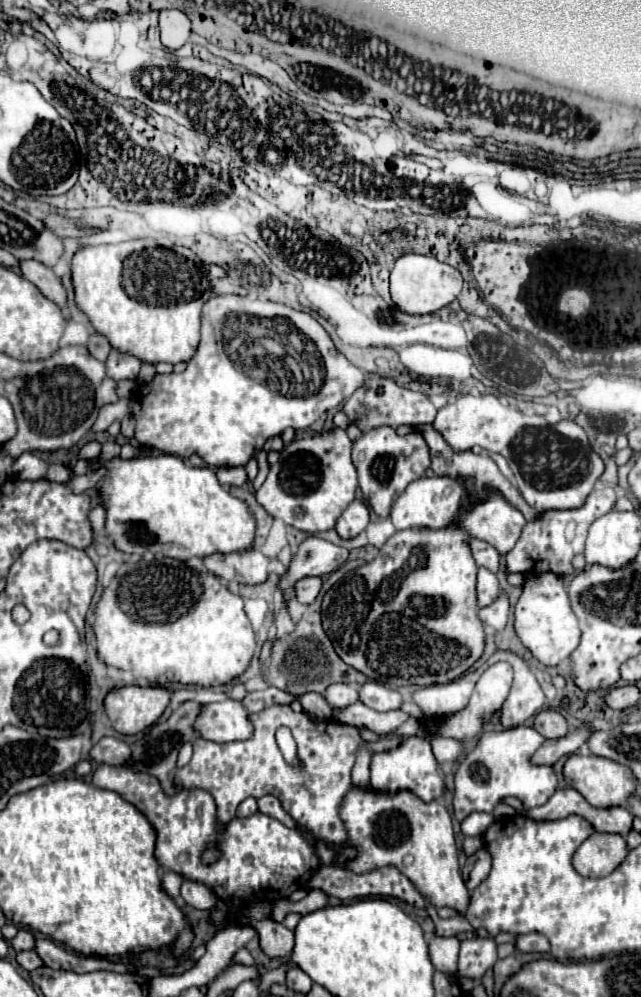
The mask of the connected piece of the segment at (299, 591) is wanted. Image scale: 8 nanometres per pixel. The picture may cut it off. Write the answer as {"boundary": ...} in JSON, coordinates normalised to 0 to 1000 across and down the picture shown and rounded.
{"boundary":[[[498,579],[470,581],[470,585],[463,585],[463,589],[460,589],[460,599],[463,599],[463,603],[473,605],[473,607],[485,607],[485,605],[495,601],[495,597],[498,597],[501,587],[504,587],[504,585],[501,585]]]}

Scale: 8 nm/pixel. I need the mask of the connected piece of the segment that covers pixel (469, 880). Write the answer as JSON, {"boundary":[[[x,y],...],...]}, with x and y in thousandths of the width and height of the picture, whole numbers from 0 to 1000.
{"boundary":[[[747,852],[741,858],[729,860],[722,870],[722,884],[732,894],[738,894],[766,874],[766,858],[760,852]]]}

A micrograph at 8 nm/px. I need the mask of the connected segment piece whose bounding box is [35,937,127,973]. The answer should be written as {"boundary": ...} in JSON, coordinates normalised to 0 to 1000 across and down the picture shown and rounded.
{"boundary":[[[73,940],[58,942],[55,954],[70,964],[70,968],[80,972],[105,972],[105,974],[117,974],[117,976],[139,976],[139,974],[151,974],[151,972],[167,972],[167,974],[183,974],[183,976],[198,974],[198,970],[192,966],[179,966],[179,964],[154,962],[154,960],[120,958],[111,952],[92,948]]]}

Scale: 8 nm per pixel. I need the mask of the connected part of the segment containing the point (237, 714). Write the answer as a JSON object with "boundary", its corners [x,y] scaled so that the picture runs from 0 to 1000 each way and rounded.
{"boundary":[[[351,701],[320,707],[314,721],[307,721],[307,735],[335,745],[376,743],[395,737],[395,725],[379,703]]]}

